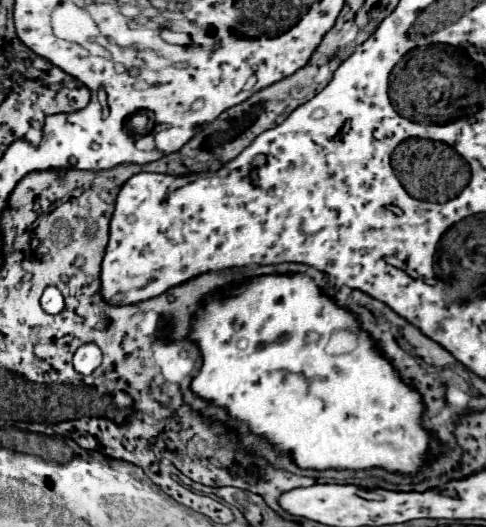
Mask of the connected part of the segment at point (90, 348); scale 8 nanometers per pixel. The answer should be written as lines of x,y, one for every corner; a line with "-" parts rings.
84,344
80,346
74,353
72,364
76,372
80,372
82,376
92,374
102,362
102,352
96,344

